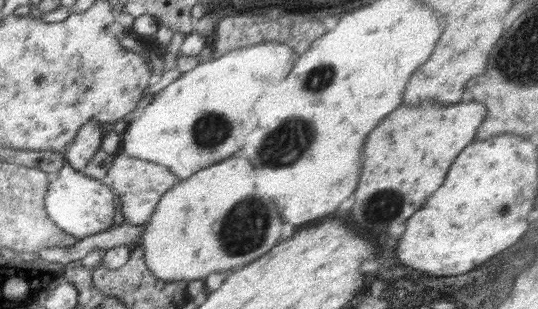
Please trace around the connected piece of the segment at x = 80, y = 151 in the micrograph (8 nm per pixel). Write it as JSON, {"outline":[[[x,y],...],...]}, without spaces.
{"outline":[[[90,121],[78,133],[67,151],[68,163],[76,170],[83,171],[103,149],[107,133],[106,123]]]}

